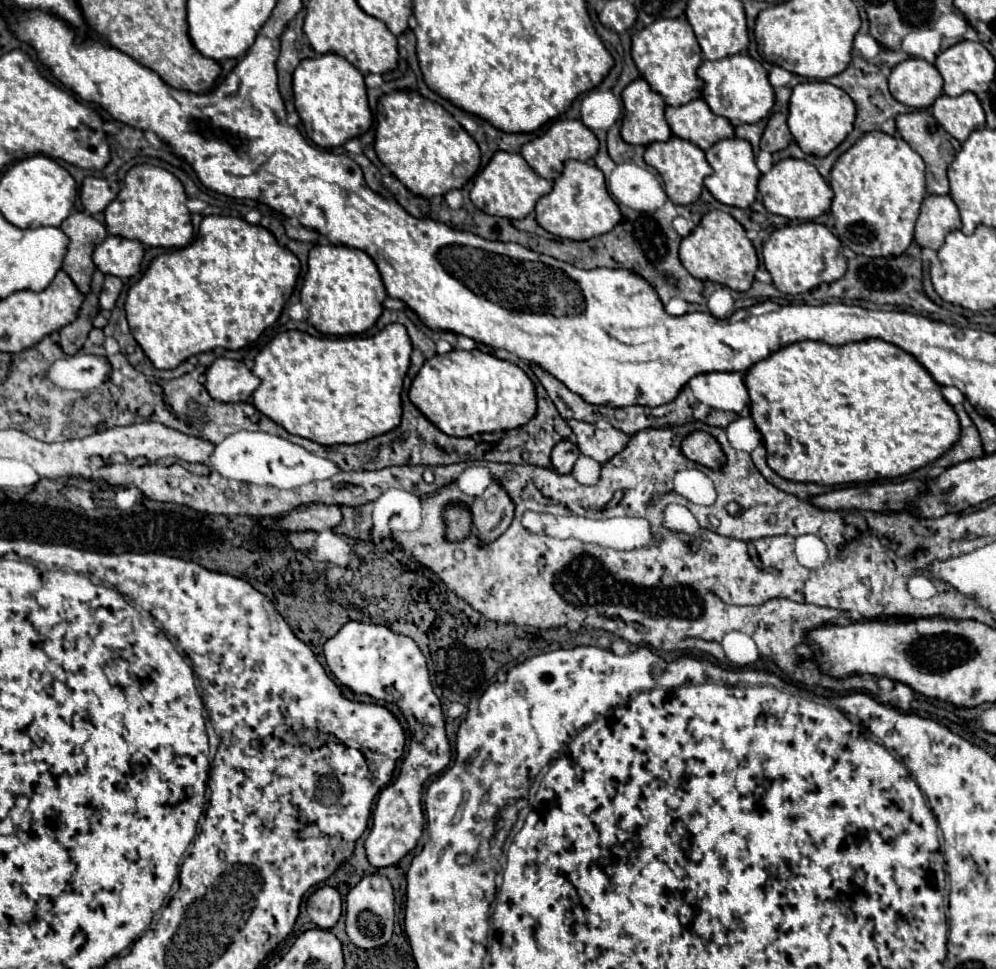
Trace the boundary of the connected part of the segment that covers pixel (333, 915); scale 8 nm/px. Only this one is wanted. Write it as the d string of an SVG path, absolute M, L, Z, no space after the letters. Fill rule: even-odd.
M323 886L307 898L307 912L319 928L333 928L341 918L341 896L335 888Z

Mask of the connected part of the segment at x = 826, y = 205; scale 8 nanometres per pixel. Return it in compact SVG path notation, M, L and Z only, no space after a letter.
M785 158L779 160L767 174L759 180L759 192L765 208L771 214L785 216L789 220L813 220L825 214L831 208L833 190L825 182L825 178L817 172L817 168L805 160Z

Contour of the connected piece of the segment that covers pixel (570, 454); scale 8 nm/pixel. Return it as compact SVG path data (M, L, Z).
M561 440L555 448L553 448L553 454L551 454L551 460L553 460L553 466L559 474L569 474L579 458L581 450L577 444L573 444L571 440Z

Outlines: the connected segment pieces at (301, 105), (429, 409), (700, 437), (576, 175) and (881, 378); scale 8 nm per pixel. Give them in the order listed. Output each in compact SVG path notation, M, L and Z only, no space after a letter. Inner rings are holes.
M337 54L301 60L293 72L293 92L305 132L321 148L335 148L351 138L359 138L373 124L363 74Z
M451 350L449 354L435 354L415 376L409 400L445 434L449 436L473 436L485 432L501 432L525 426L537 412L537 392L531 378L507 360L493 356L491 352L475 350Z
M707 432L689 434L683 440L681 450L689 460L693 460L697 464L703 464L707 468L713 468L713 470L717 470L725 464L725 454L723 454L719 442Z
M567 160L565 170L555 180L553 190L543 196L537 206L537 222L551 234L569 240L589 240L607 234L621 220L621 210L609 196L603 172L587 162Z
M863 340L863 342L851 342L845 346L829 346L823 342L797 342L791 346L785 346L771 354L767 360L757 362L751 366L751 370L745 376L745 384L749 388L751 396L751 418L755 420L755 426L763 434L763 444L767 448L767 464L783 478L793 482L813 482L821 486L833 486L833 484L851 484L851 482L875 482L885 478L899 478L905 476L933 460L937 460L953 442L957 442L961 434L959 418L953 410L953 406L943 398L941 386L933 380L933 376L905 350L901 350L895 344L889 344L885 340Z

